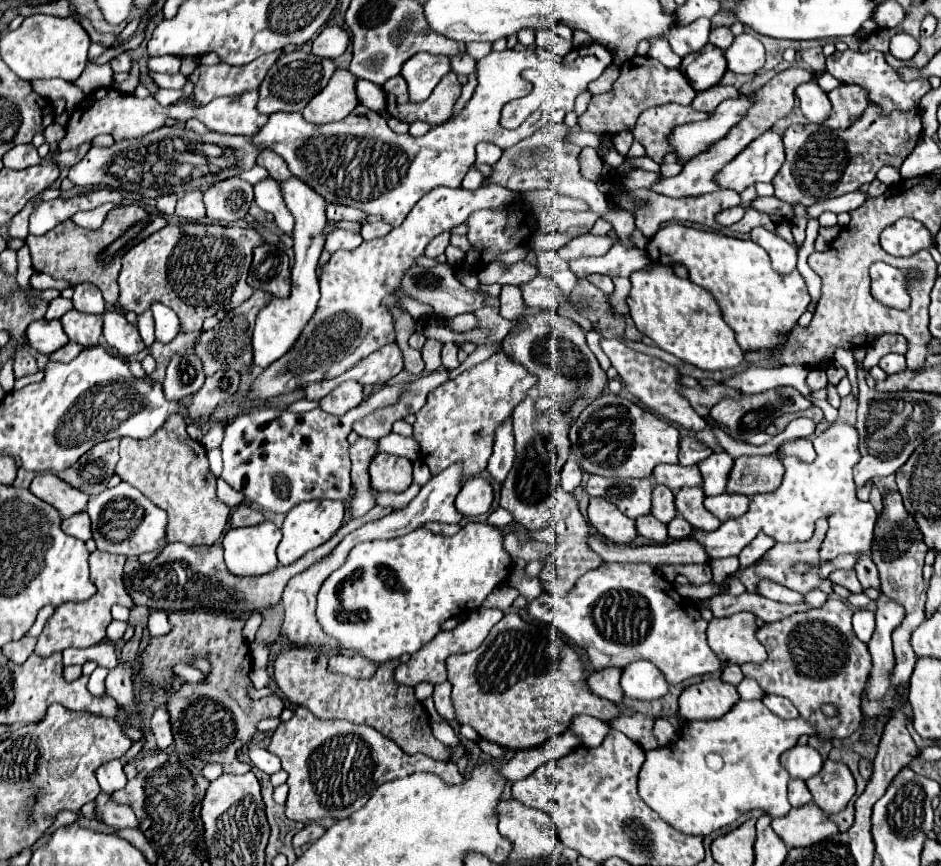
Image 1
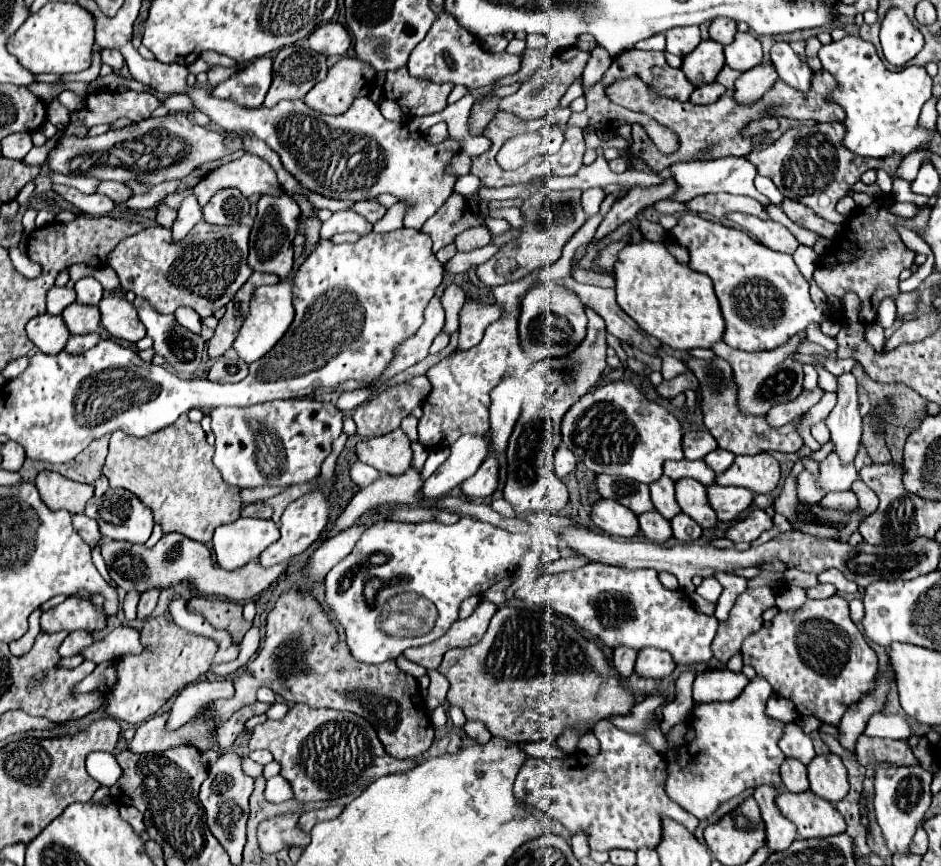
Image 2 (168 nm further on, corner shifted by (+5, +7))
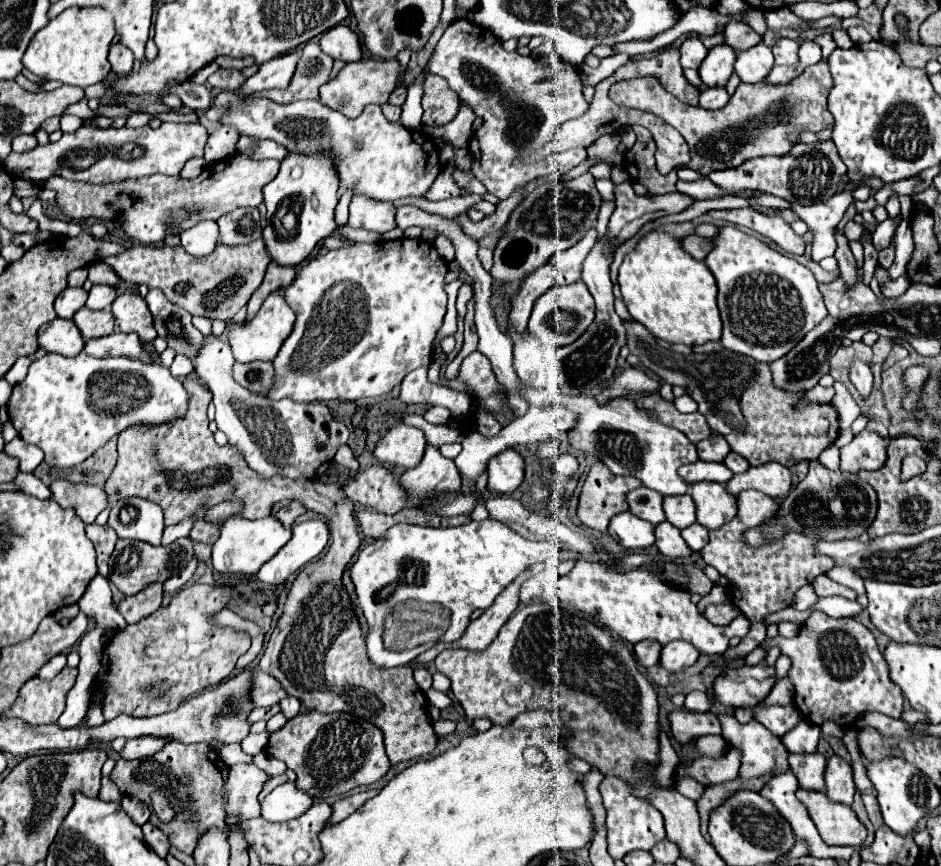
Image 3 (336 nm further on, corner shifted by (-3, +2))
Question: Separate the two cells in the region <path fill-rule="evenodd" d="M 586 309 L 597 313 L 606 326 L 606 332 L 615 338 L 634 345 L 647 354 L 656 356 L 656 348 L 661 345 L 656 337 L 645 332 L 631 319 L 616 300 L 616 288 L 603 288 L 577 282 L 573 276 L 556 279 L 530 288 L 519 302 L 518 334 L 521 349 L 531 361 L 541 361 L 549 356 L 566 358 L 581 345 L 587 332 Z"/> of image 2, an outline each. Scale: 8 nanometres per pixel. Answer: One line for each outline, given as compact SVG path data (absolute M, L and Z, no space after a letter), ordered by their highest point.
M573 276L559 278L554 282L560 287L573 291L581 300L585 310L589 309L601 317L606 326L606 332L615 338L634 345L647 354L656 356L656 348L661 345L656 337L645 332L634 319L631 319L616 300L616 288L603 288L577 282Z
M547 282L530 288L519 302L518 334L521 349L531 361L541 361L549 356L566 358L581 345L587 332L586 310L577 295L568 288Z

